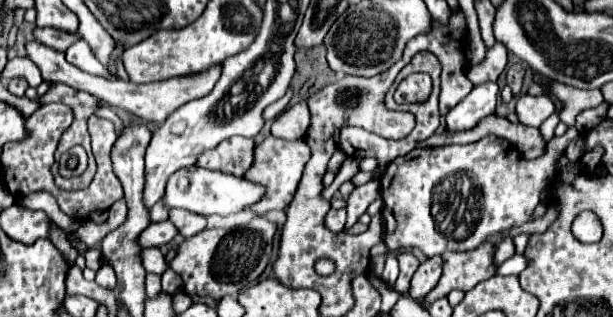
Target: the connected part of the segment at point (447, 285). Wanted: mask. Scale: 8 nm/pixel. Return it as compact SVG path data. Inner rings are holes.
M490 241L482 243L478 249L470 253L446 253L444 255L444 271L438 281L438 285L426 295L426 301L436 301L440 297L446 297L452 289L468 291L480 281L490 279L496 273L496 267L492 263L494 257L494 245Z

